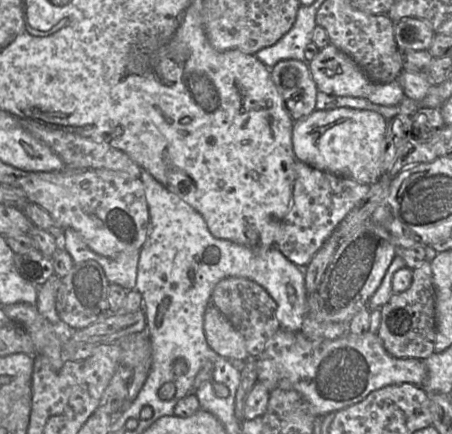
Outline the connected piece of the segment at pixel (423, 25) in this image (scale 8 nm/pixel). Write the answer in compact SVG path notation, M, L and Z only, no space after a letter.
M405 17L394 23L394 38L398 48L428 50L435 35L429 22Z

